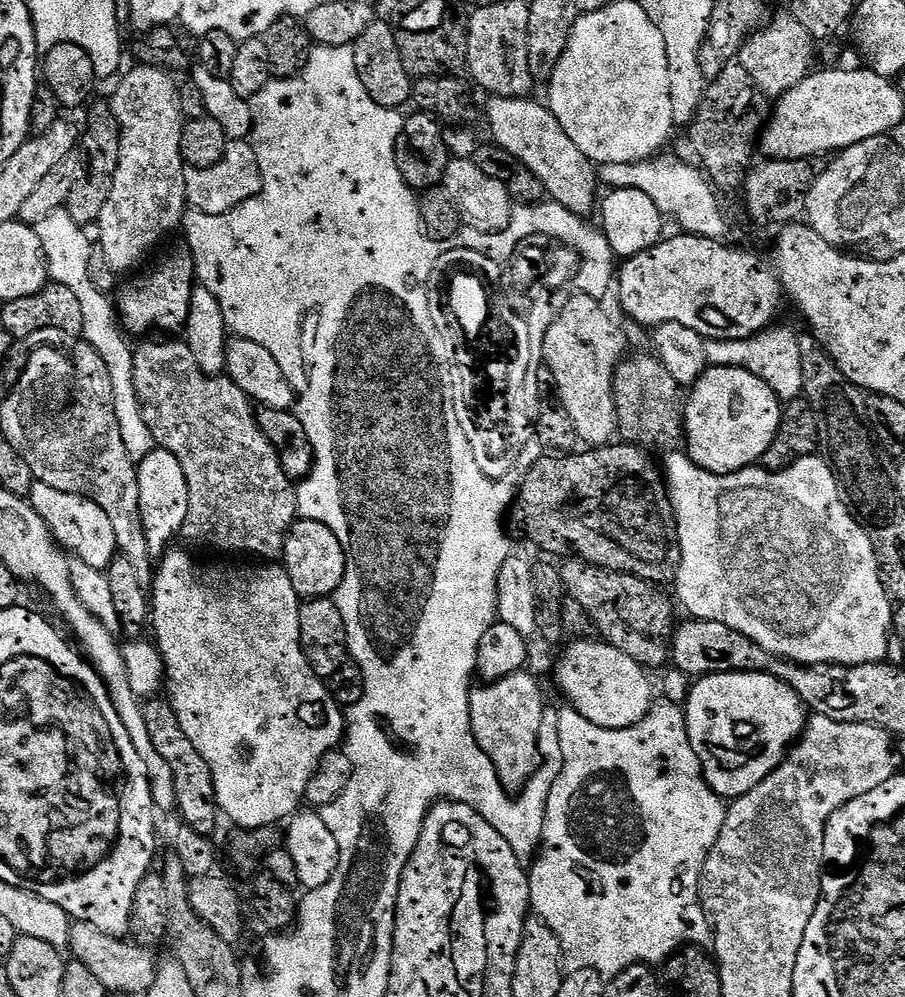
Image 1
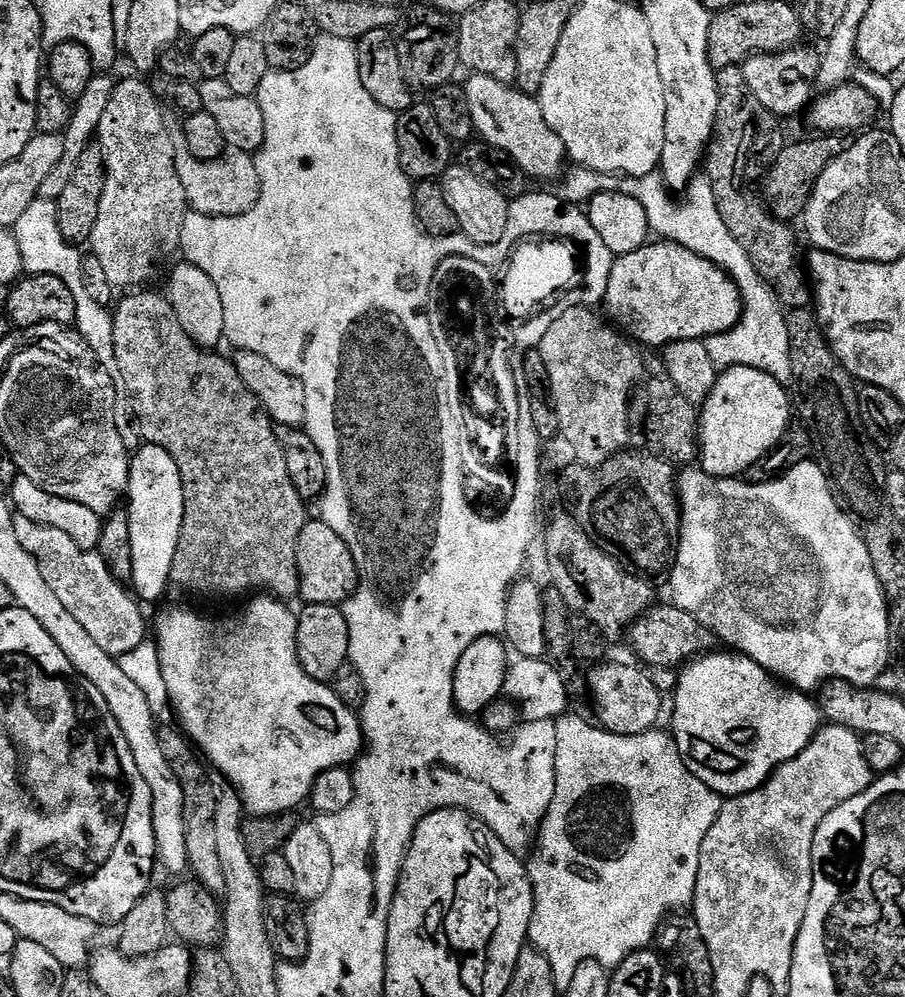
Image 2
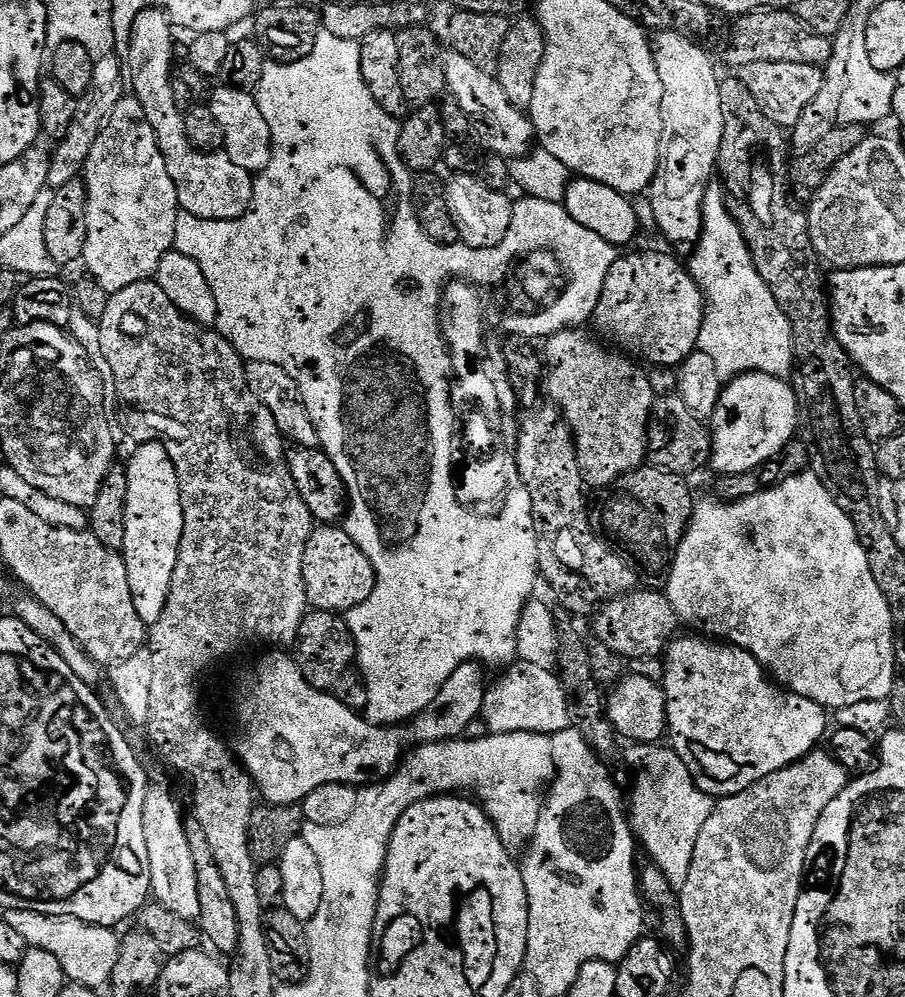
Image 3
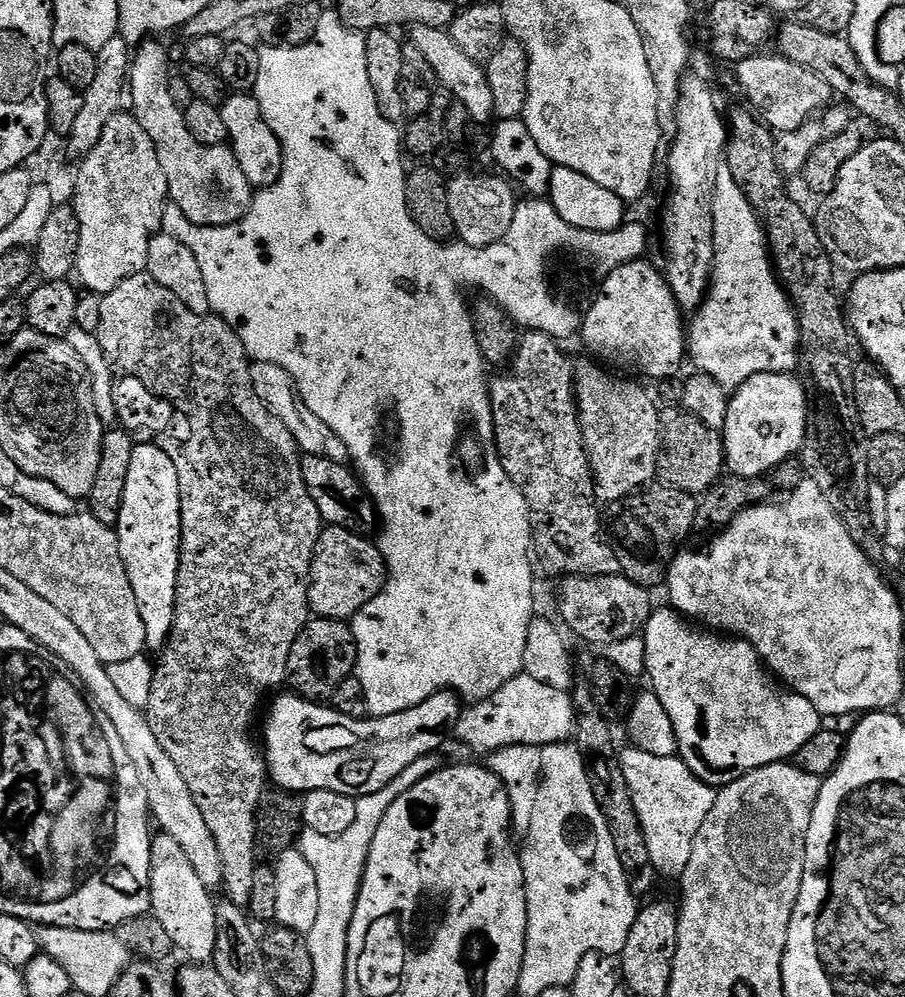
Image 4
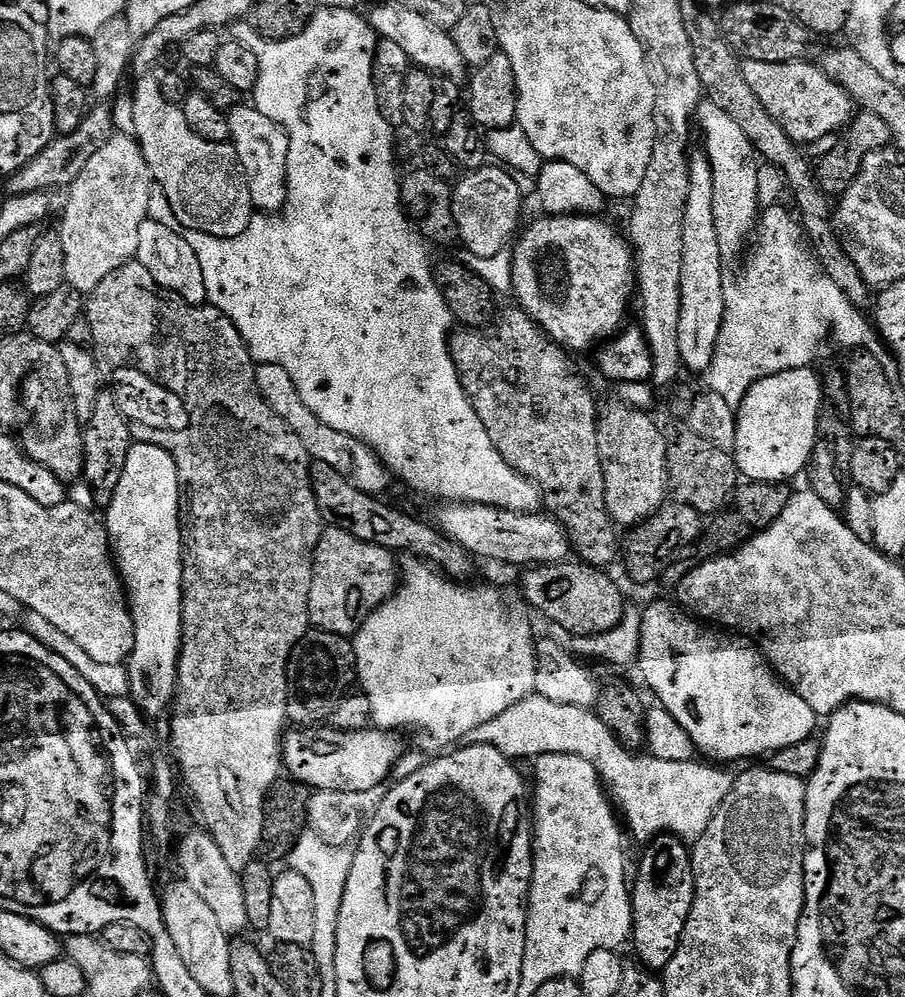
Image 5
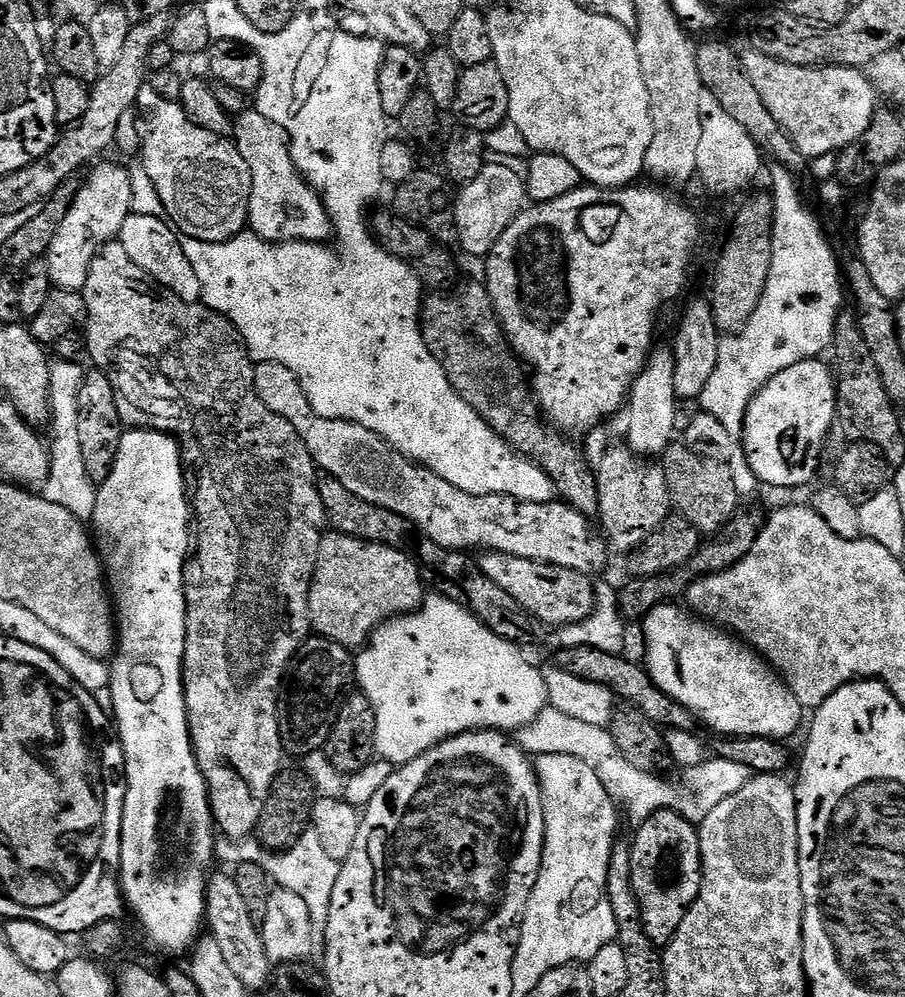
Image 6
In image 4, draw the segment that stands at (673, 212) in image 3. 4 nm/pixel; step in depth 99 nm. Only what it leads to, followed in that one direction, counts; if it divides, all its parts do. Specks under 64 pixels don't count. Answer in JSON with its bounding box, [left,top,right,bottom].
[664,75,728,314]

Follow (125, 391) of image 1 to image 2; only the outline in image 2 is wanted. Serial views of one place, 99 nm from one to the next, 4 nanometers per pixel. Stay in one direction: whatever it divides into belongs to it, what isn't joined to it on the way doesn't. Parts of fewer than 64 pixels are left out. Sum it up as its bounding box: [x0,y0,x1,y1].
[14,199,115,365]

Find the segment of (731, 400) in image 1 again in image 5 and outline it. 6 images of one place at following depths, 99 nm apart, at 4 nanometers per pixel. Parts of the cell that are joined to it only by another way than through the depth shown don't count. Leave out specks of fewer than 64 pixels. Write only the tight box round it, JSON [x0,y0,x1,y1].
[734,368,824,482]

